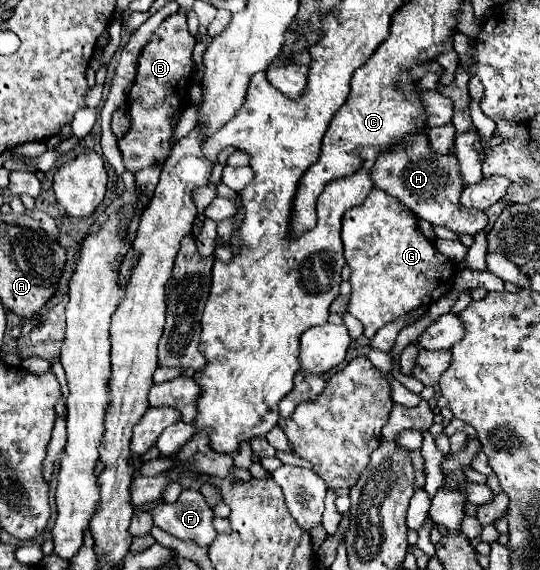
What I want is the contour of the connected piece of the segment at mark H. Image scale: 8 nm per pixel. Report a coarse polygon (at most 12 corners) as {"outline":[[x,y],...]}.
{"outline":[[425,134],[381,154],[375,188],[417,218],[475,236],[485,212],[459,204],[457,158]]}

